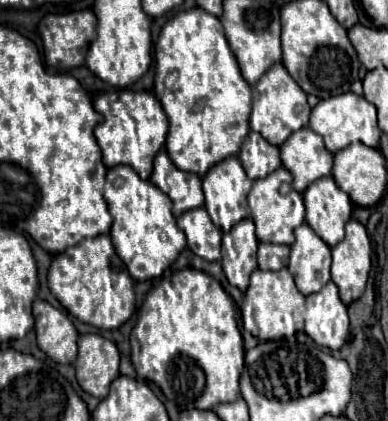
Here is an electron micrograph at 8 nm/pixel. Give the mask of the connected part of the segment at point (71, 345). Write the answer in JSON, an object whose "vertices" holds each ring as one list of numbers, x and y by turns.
{"vertices":[[37,298,33,302,33,318,35,318,35,334,37,346,45,352,53,362,73,364,77,358,77,330,69,316,49,302]]}

